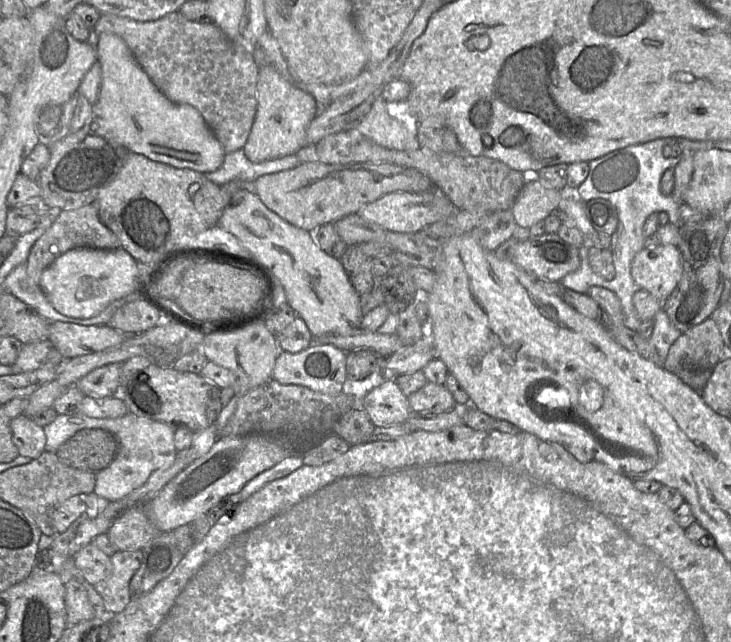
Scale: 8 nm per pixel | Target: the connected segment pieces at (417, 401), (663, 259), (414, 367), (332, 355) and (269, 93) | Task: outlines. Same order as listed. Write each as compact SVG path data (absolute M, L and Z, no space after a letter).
M431 382L408 396L408 402L413 414L443 413L451 411L457 404L444 384Z
M659 245L654 249L644 247L631 263L631 275L640 289L665 301L680 282L683 274L682 254L676 245Z
M424 336L416 343L394 352L382 369L382 376L384 380L395 380L399 376L422 370L434 358L433 342L430 336Z
M313 343L307 349L298 352L280 352L274 364L272 379L283 385L301 385L312 391L336 395L350 385L346 371L346 351L332 344Z
M262 66L259 68L256 99L256 115L243 147L251 162L261 163L294 155L306 146L307 128L318 115L318 106L311 94L290 83L271 66Z

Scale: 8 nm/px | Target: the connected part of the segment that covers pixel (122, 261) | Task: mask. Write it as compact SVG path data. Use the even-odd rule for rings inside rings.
M75 248L60 255L41 275L40 287L62 315L89 319L112 302L134 292L139 271L135 259L123 248Z

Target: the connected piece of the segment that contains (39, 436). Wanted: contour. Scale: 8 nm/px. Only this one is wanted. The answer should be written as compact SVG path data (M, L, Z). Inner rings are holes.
M16 416L11 419L10 428L19 455L35 459L45 451L46 436L44 429L30 417Z

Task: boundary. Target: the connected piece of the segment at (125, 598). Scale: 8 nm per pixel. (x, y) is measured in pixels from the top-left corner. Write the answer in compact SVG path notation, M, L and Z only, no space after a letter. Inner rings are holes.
M143 550L118 551L111 556L112 573L93 585L105 606L115 614L122 612L131 600L129 584L143 560Z

